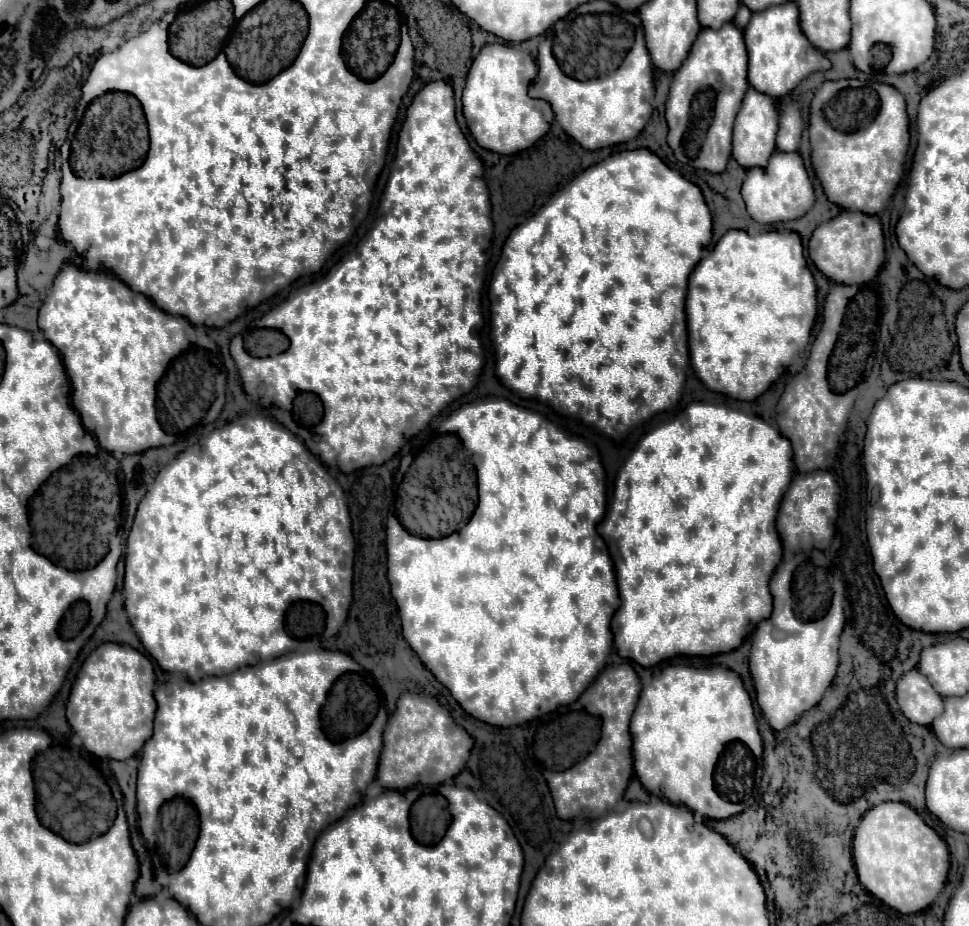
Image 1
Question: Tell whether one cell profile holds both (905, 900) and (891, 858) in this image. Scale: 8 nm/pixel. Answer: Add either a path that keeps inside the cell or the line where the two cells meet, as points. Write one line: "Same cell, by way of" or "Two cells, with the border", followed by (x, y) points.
Same cell, by way of (896, 896)

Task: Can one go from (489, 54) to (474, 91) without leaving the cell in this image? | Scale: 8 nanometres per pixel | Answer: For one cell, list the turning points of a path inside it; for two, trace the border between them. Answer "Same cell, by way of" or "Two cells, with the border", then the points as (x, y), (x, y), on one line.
Same cell, by way of (476, 77)

